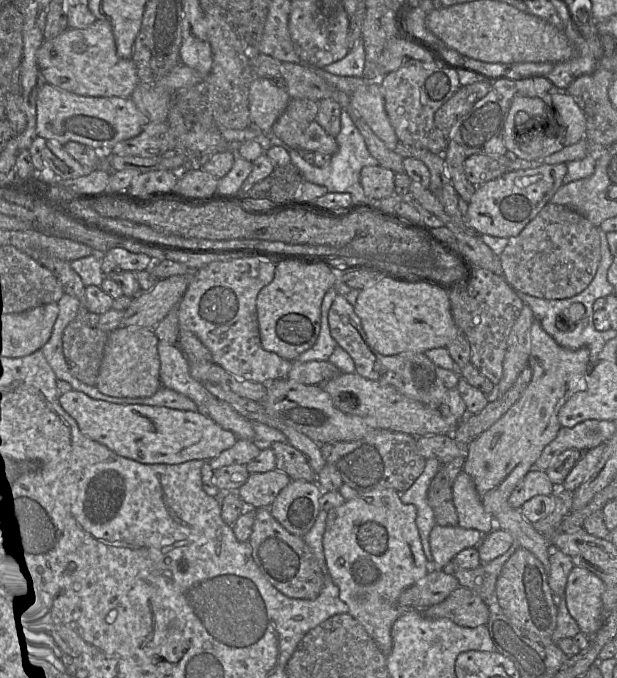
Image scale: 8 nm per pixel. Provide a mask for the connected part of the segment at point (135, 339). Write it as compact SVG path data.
M118 327L108 333L96 387L114 397L150 397L161 387L160 359L157 345L160 340L152 328Z

